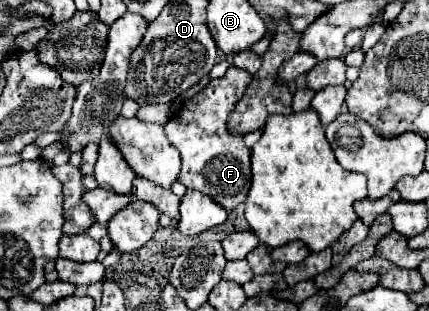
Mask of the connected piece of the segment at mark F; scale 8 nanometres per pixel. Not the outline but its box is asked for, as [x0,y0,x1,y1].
[165,66,251,212]

